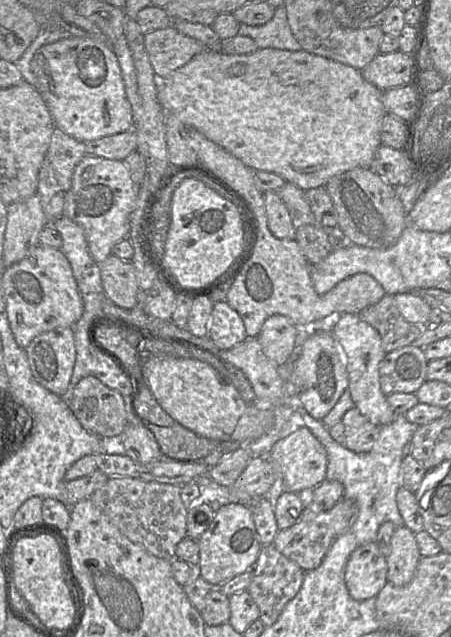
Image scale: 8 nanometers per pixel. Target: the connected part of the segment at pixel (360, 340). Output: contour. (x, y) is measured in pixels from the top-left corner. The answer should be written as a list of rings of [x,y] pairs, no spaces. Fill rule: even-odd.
[[[344,313],[330,321],[331,334],[345,358],[348,375],[348,390],[354,406],[378,427],[385,426],[395,419],[395,413],[387,402],[379,382],[379,366],[387,352],[384,351],[377,330],[361,320],[358,314]]]

